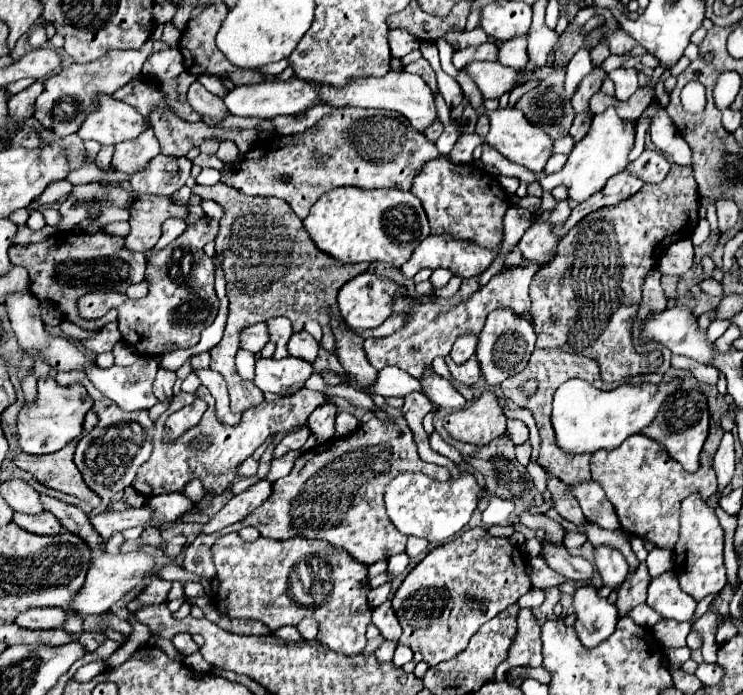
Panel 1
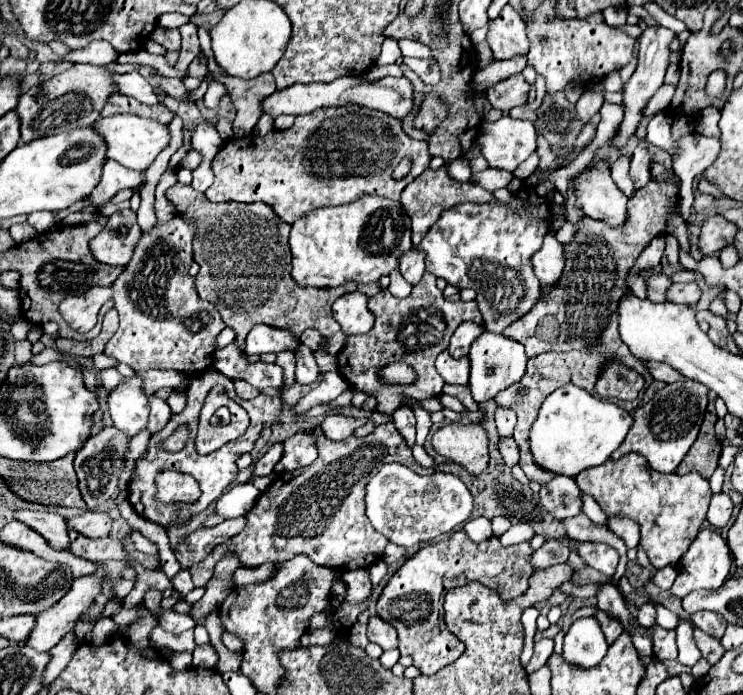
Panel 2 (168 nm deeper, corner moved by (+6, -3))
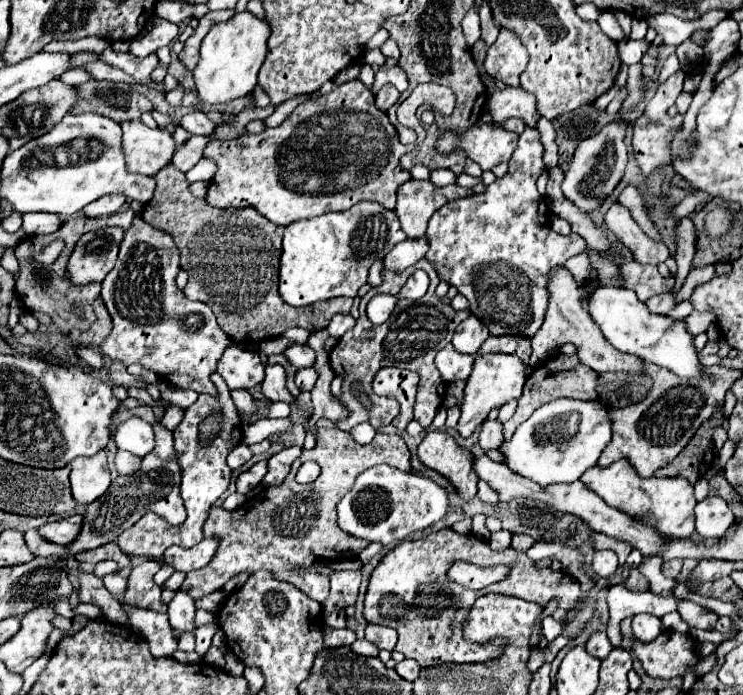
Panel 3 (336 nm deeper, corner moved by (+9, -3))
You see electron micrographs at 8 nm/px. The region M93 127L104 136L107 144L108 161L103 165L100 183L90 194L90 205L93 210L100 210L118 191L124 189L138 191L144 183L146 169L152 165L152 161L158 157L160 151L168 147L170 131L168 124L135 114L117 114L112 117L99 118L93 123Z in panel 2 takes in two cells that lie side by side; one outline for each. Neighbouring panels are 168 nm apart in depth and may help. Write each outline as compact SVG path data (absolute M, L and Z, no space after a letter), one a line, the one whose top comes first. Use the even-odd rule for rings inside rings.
M117 114L99 118L93 123L93 127L104 136L108 160L112 159L120 163L120 166L127 167L128 170L145 172L152 165L152 161L158 157L160 151L168 147L170 143L168 124L135 114Z
M109 159L103 165L103 173L100 183L90 194L90 205L93 210L100 210L111 199L124 189L138 189L144 183L144 172L128 170L127 167L120 166L120 163Z

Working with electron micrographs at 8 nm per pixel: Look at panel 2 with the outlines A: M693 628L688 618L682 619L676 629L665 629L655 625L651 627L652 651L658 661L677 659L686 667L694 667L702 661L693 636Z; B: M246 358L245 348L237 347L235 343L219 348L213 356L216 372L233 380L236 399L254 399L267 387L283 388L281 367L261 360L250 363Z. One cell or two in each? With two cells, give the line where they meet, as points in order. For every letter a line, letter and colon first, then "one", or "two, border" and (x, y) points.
A: two, border (675, 630), (676, 644), (677, 658)
B: two, border (233, 380), (243, 380), (260, 392)

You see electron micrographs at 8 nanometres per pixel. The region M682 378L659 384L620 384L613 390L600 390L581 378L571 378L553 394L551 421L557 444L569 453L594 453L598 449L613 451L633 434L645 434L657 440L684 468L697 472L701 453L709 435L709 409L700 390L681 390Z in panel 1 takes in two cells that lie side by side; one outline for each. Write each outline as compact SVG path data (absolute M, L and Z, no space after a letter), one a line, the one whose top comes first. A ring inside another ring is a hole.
M571 378L553 394L551 421L557 444L569 453L594 453L598 449L613 451L633 434L639 434L653 424L663 403L680 390L682 378L659 384L620 384L613 390L600 390L581 378Z
M678 390L663 403L661 412L654 418L653 424L643 430L645 434L657 440L684 468L685 472L697 472L701 467L701 453L709 435L709 409L706 396L700 390Z

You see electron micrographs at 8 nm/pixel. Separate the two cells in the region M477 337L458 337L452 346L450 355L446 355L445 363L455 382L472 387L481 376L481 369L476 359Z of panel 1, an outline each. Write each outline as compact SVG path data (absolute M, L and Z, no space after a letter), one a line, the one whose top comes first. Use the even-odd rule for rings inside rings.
M462 336L458 337L450 351L450 357L456 364L462 364L475 355L477 348L477 337L475 336Z
M446 355L445 363L448 367L450 375L452 376L452 379L454 379L457 383L460 383L460 385L472 387L473 384L478 382L478 379L481 376L480 365L475 355L468 358L468 360L462 364L454 363L450 355Z

